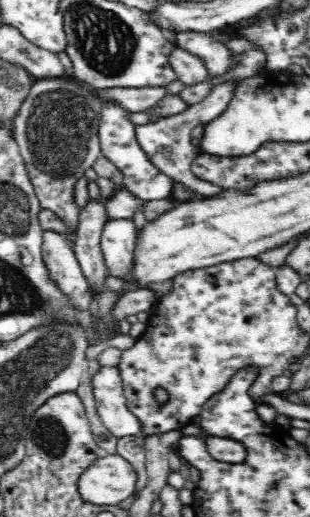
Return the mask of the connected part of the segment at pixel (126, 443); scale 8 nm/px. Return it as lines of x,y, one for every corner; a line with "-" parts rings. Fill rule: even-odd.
139,435
125,436
118,438
117,453
128,460
132,464
132,468
136,471
136,484
134,493
138,493
136,497
145,487
147,487
148,475
146,470
146,451
145,437

